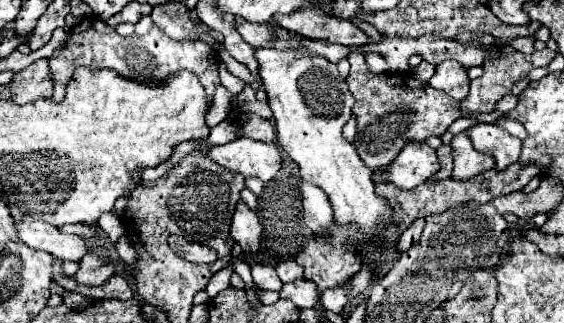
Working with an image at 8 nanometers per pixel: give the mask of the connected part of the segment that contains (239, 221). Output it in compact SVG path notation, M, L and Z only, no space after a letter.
M239 200L231 222L231 238L243 248L245 254L257 254L261 246L261 234L263 228L257 214L249 210L243 200Z

